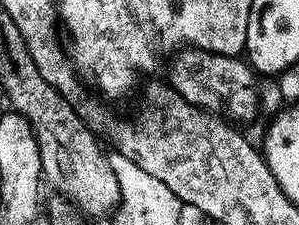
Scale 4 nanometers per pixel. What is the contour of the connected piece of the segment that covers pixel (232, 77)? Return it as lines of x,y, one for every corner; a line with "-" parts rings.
184,47
171,59
171,70
168,71
166,80
189,104
204,109
206,113
216,114
231,123
248,123
258,118
260,82
255,70
242,56
226,57
204,49

